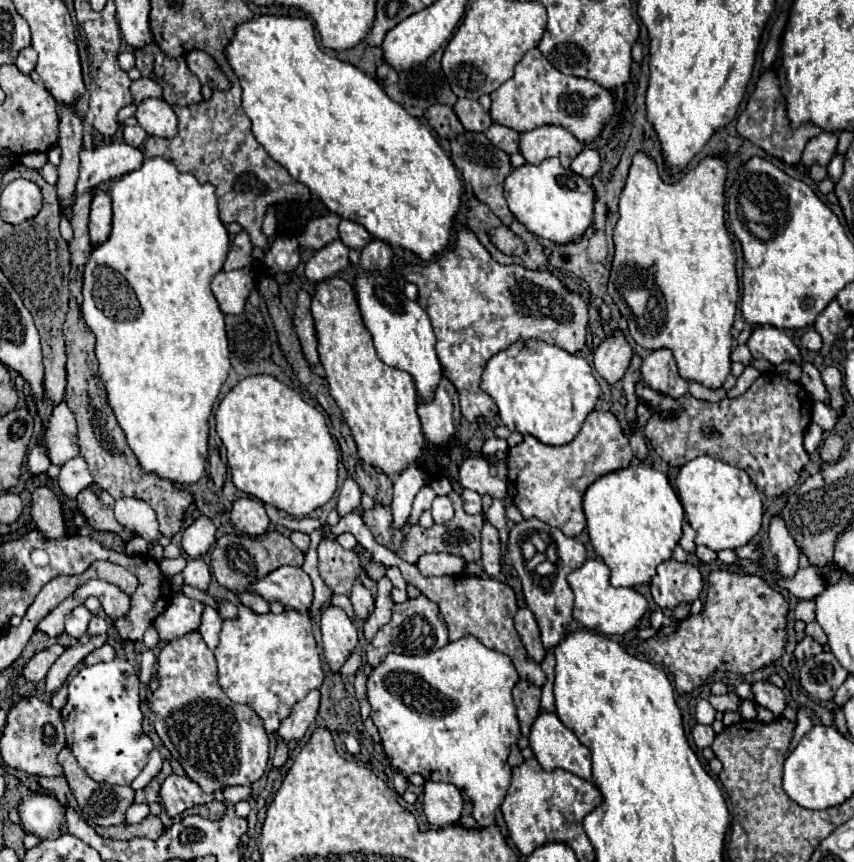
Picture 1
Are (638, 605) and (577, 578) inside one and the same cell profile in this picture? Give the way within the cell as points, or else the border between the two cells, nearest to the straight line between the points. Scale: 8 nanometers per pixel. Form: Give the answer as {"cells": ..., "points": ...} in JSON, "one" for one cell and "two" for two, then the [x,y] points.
{"cells":"one","points":[[622,599],[600,608],[589,595]]}

